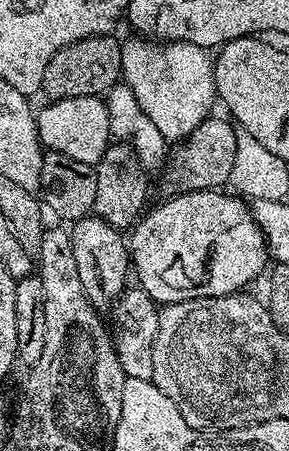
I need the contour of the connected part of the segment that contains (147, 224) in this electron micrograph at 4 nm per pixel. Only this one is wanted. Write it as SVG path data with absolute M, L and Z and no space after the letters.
M222 190L185 191L175 194L173 199L150 208L135 223L129 235L129 254L133 275L138 286L160 305L193 301L205 297L225 297L247 289L247 286L269 263L267 243L263 231L256 225L255 216L248 204L234 194L222 195Z

